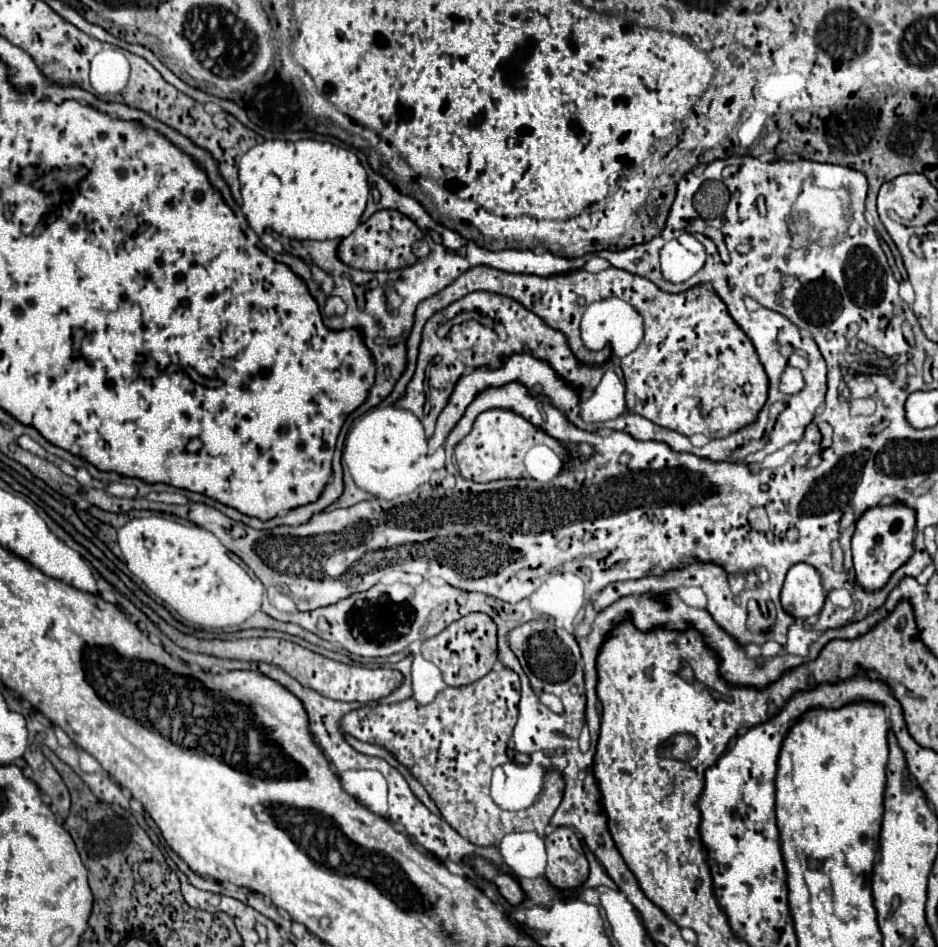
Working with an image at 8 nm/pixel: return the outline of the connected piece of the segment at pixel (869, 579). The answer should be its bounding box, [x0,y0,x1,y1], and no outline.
[853,506,915,592]

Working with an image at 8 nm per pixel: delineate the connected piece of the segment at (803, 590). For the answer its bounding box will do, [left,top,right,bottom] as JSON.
[781,564,825,620]

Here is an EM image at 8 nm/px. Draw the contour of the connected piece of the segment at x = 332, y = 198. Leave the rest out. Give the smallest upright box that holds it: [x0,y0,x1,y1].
[239,140,369,240]

